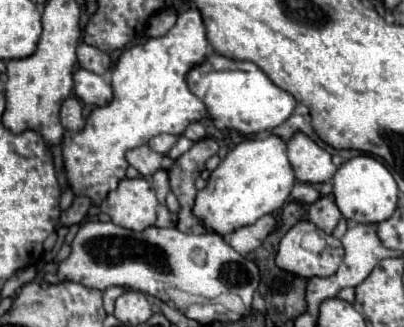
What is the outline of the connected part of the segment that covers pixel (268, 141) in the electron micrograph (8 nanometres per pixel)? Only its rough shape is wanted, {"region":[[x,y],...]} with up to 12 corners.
{"region":[[279,136],[237,144],[193,214],[229,236],[279,210],[295,184]]}

